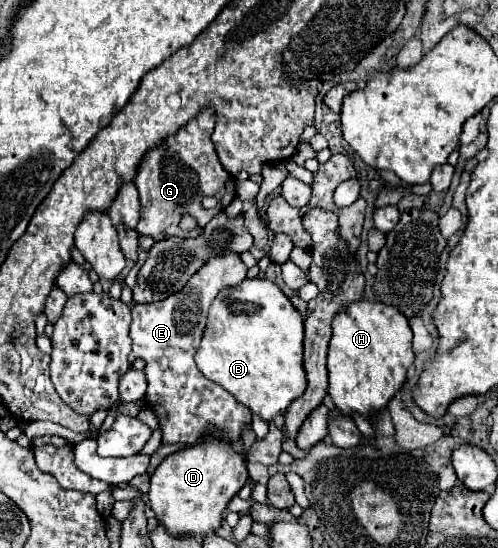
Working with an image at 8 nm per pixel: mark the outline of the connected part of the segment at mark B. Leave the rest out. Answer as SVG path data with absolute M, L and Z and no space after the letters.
M245 278L233 288L223 288L211 302L205 332L195 352L195 364L203 372L203 376L223 386L253 414L269 422L277 414L283 414L287 406L297 396L301 396L301 392L305 392L303 318L277 284L267 278Z

